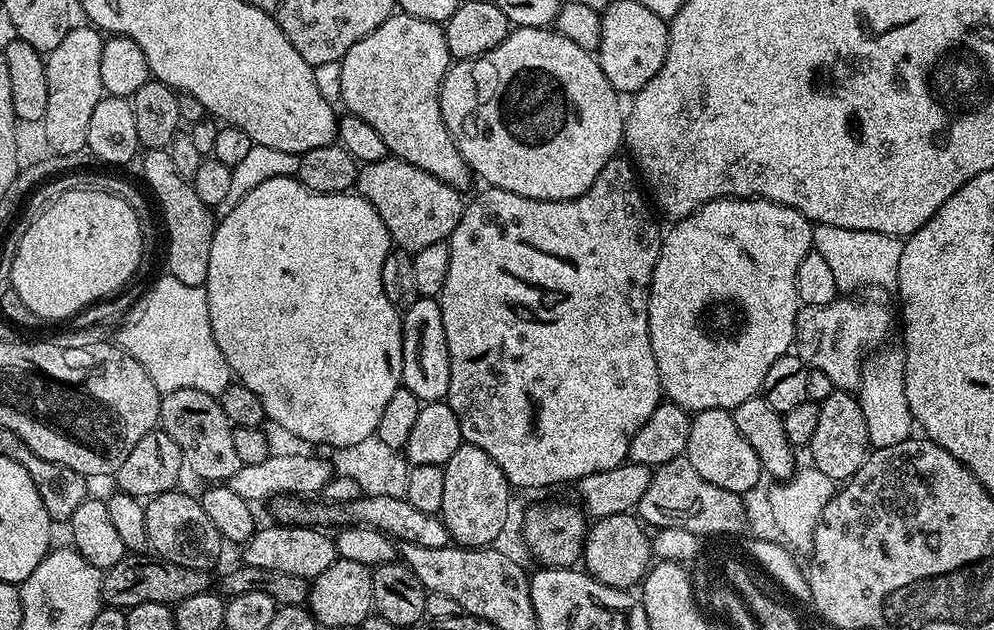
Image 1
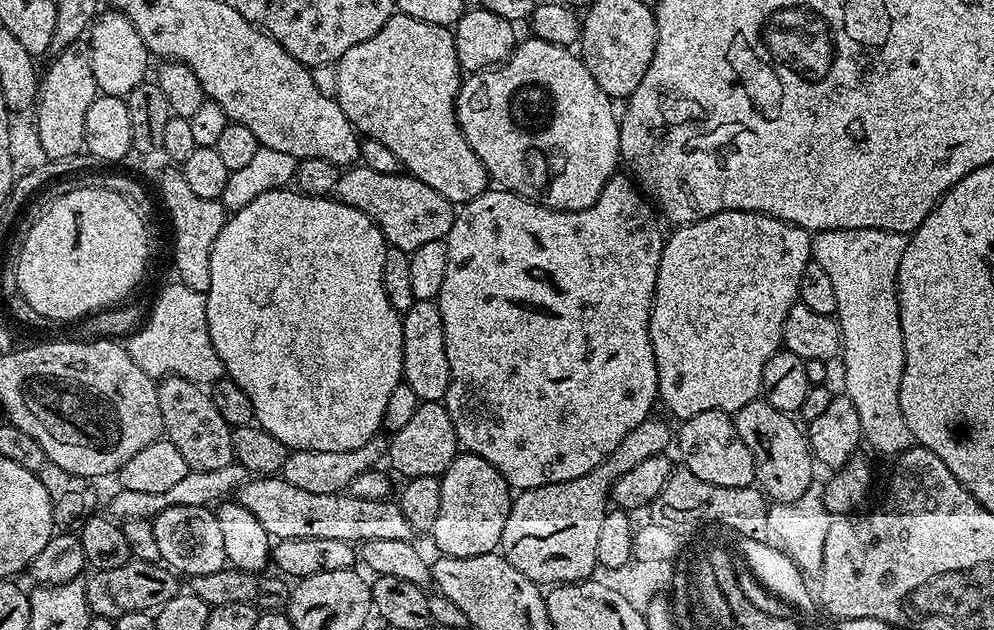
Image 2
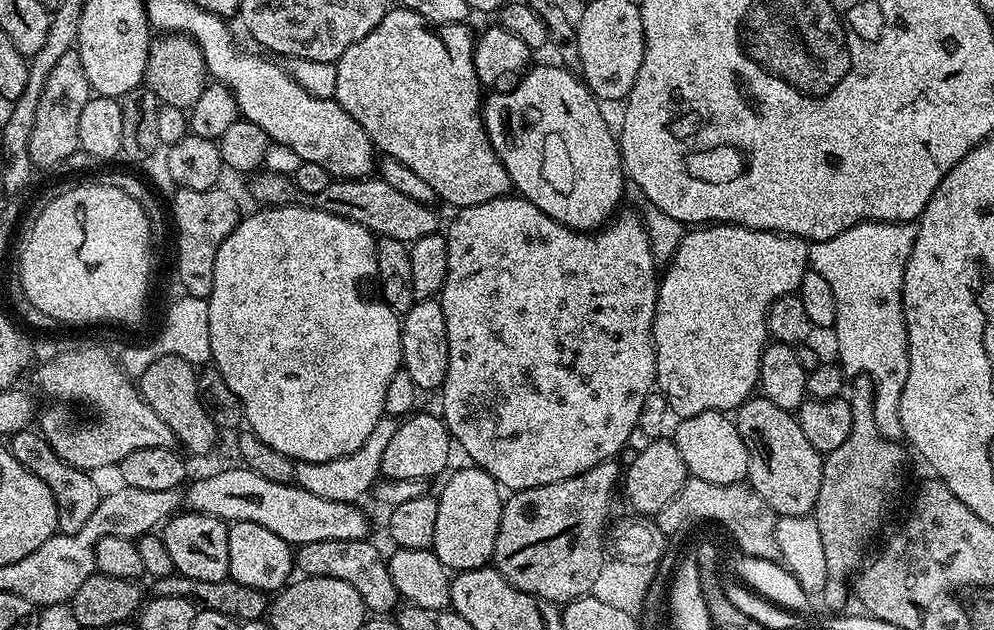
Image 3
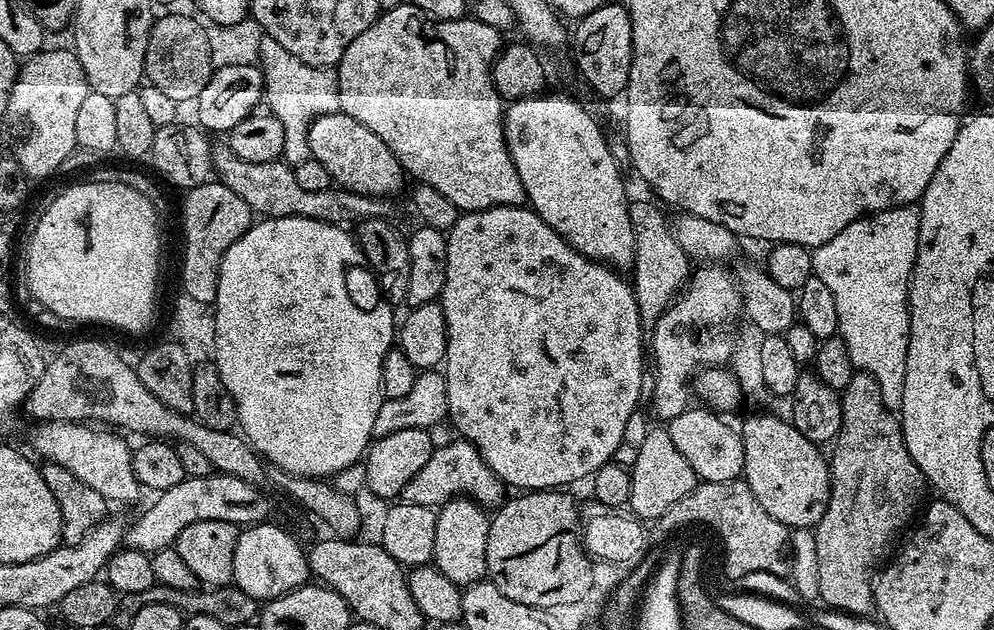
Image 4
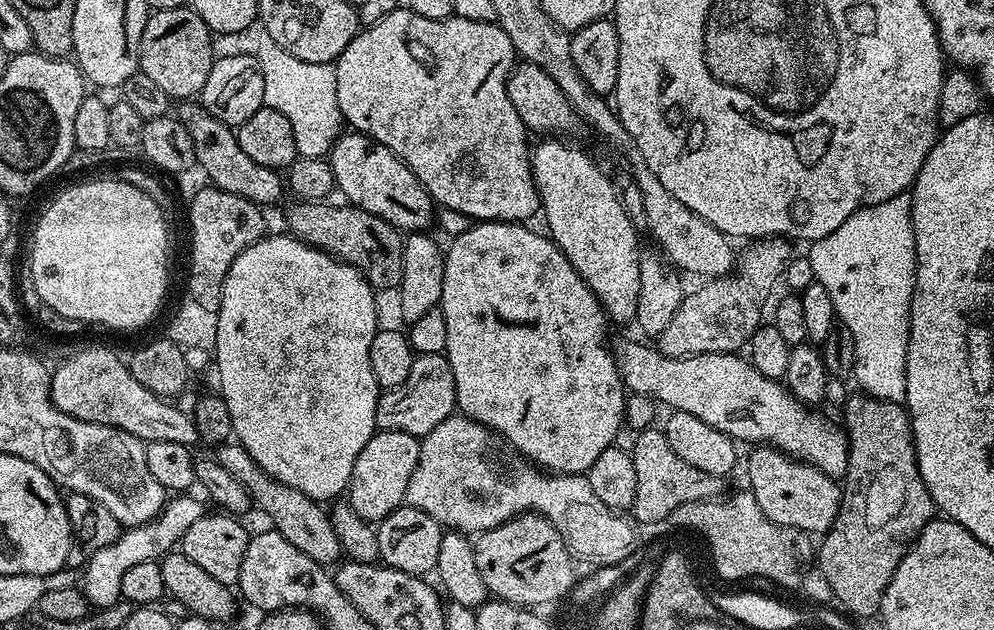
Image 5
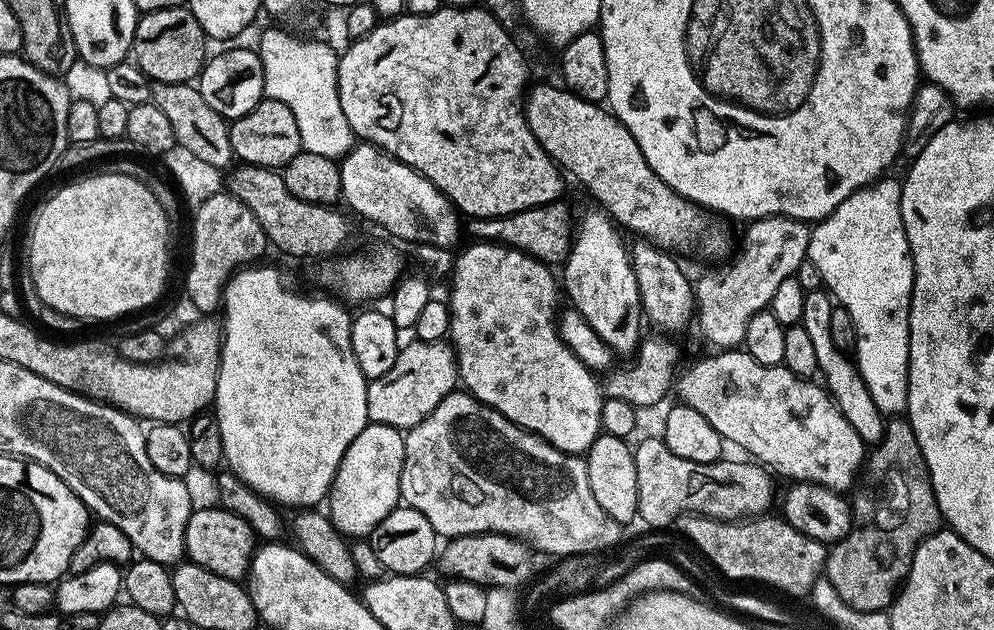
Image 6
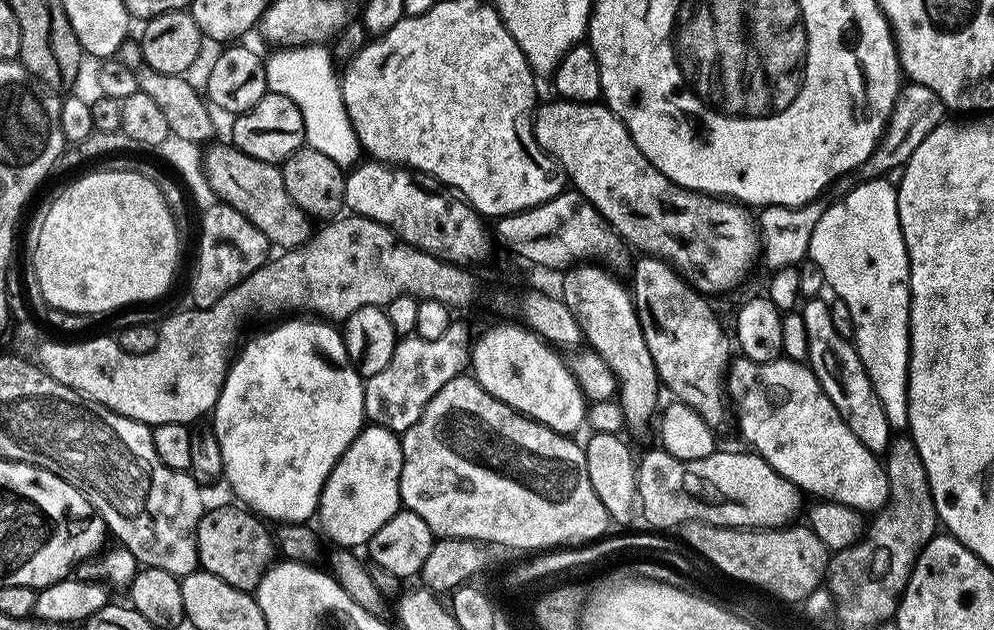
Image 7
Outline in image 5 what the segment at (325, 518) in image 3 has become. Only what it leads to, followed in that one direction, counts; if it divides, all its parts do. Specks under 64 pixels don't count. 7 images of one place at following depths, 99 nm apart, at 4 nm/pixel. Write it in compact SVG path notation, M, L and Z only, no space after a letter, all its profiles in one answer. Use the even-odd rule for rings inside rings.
M176 494L165 503L163 512L153 520L125 527L113 544L95 549L89 555L93 556L88 560L88 569L84 572L84 584L82 583L82 591L89 605L102 609L115 604L121 599L122 578L126 575L126 570L130 570L130 566L138 566L138 562L159 561L179 545L186 530L190 530L190 526L194 526L194 522L198 522L198 518L205 514L206 508L192 494Z

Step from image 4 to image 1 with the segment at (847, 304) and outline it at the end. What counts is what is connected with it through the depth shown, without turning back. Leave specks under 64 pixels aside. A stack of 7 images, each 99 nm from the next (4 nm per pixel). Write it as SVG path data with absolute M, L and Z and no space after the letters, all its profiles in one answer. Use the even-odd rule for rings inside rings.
M817 224L812 230L812 247L822 254L823 260L830 266L841 293L856 294L852 292L859 288L891 289L898 278L898 258L902 258L902 240L899 236ZM873 351L863 361L858 389L858 399L862 406L862 414L866 418L866 434L872 448L894 446L898 442L906 442L914 432L912 411L906 402L904 362L901 353L899 351L882 351Z

